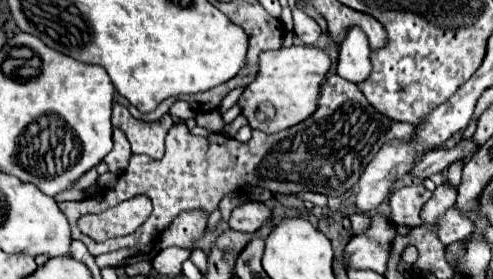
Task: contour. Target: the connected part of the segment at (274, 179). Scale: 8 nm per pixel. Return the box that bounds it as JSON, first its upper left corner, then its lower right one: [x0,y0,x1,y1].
[58,74,416,256]

